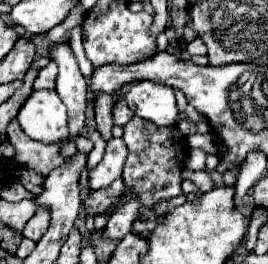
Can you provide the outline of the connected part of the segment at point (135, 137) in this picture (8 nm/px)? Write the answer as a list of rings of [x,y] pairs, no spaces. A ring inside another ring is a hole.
[[[133,116],[131,121],[123,127],[123,141],[129,149],[125,169],[123,169],[123,181],[125,191],[133,191],[133,195],[139,195],[141,199],[141,213],[139,219],[133,223],[133,233],[139,233],[141,237],[149,237],[151,229],[159,225],[161,217],[153,215],[153,205],[161,199],[179,197],[181,191],[181,171],[185,167],[185,155],[187,155],[187,143],[185,137],[177,127],[155,127],[149,121]]]

